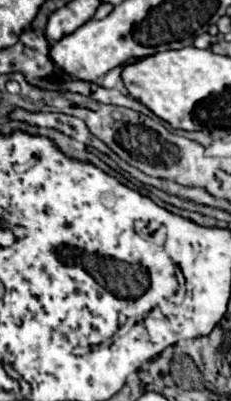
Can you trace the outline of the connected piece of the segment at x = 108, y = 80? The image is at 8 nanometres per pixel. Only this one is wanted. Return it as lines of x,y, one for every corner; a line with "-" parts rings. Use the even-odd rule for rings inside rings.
138,57
138,59
128,59
122,67
118,67
118,69
112,69
106,77
104,77
104,81
102,81
102,85
106,88
115,88
120,92
127,94
127,90
121,80
122,69
126,67
126,65
134,65
134,63
138,63
140,59
144,59
144,57

